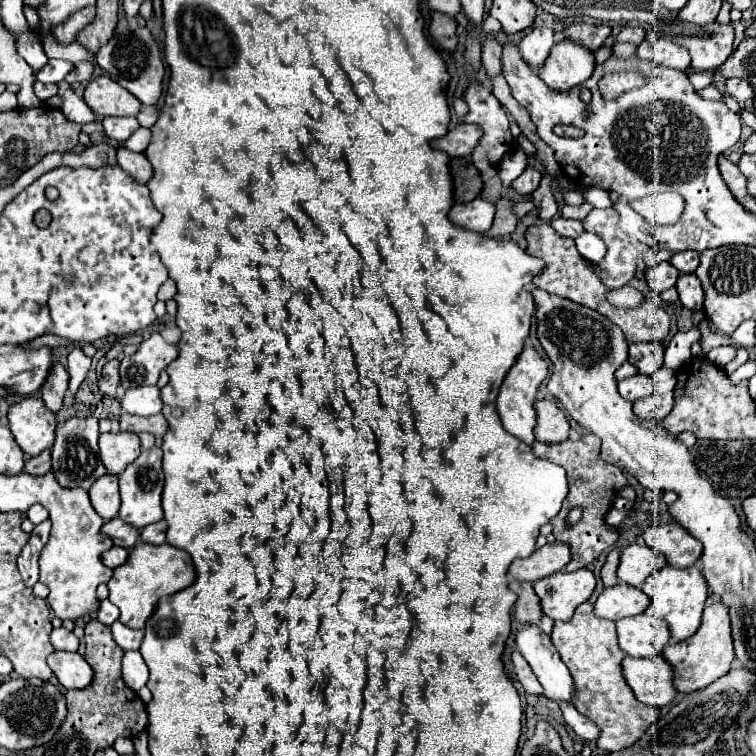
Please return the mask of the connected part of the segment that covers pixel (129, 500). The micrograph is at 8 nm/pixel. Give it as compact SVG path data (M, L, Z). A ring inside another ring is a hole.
M152 447L148 451L142 451L140 457L134 463L130 463L118 479L120 479L120 497L122 497L118 517L122 521L142 529L142 527L162 519L160 495L162 495L162 487L164 487L164 471L162 471L162 451L160 451L160 447Z

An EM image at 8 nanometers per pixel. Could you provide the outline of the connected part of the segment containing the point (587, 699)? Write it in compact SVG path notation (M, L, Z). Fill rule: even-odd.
M590 601L578 605L570 621L554 621L552 643L558 649L562 661L566 663L574 679L574 687L576 687L574 707L602 729L602 735L596 743L600 749L608 753L620 751L636 743L644 735L648 725L658 721L660 711L656 707L648 707L640 703L632 695L632 689L624 683L624 677L620 677L620 663L626 655L618 647L614 623L596 617L592 613Z

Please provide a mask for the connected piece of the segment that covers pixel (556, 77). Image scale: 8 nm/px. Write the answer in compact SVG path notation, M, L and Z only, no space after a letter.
M562 39L552 47L544 67L538 71L538 77L554 91L568 91L584 83L588 75L592 75L594 67L594 55L586 47L580 47L570 39Z

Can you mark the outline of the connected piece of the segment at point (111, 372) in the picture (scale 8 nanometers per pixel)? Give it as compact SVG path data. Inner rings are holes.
M108 361L102 369L102 375L98 379L98 387L104 395L116 397L116 391L120 387L120 375L118 375L118 361Z

